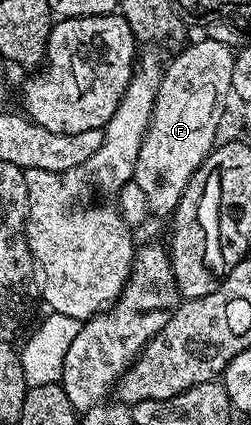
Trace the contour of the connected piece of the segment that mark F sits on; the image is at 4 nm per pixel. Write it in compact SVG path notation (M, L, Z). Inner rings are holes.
M205 38L201 42L191 42L184 47L186 50L182 54L174 56L170 66L168 63L164 67L157 99L153 105L153 115L133 169L132 182L139 184L139 189L147 196L149 213L153 216L157 216L157 214L169 216L174 213L189 181L205 162L205 157L215 148L216 128L218 128L219 118L223 114L224 100L227 99L227 94L232 88L231 72L234 51L209 38Z

